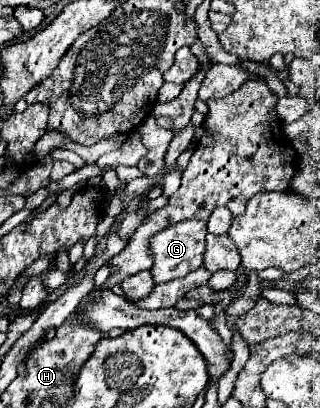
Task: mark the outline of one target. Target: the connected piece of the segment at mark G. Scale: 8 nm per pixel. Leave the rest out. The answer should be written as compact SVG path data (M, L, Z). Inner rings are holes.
M181 221L179 225L167 227L159 231L151 239L151 253L155 259L155 265L151 267L155 283L167 283L177 277L185 277L187 273L199 269L203 265L205 255L205 221Z

